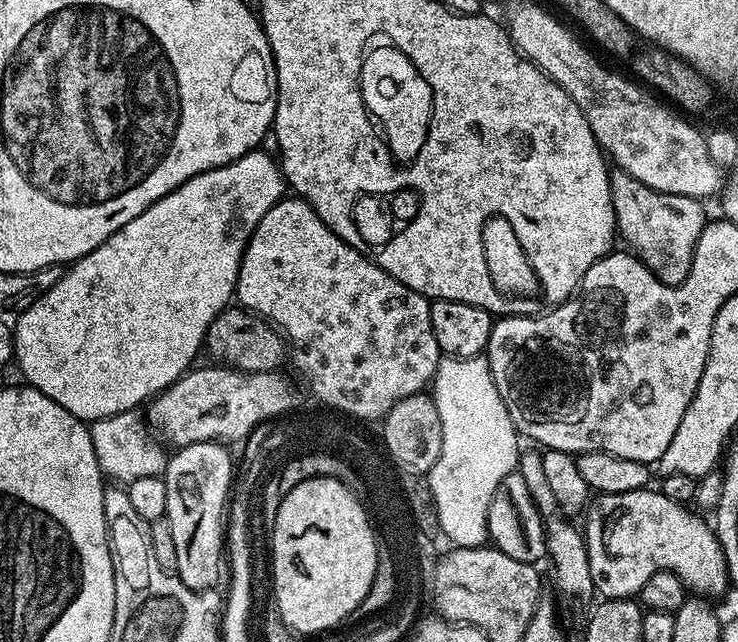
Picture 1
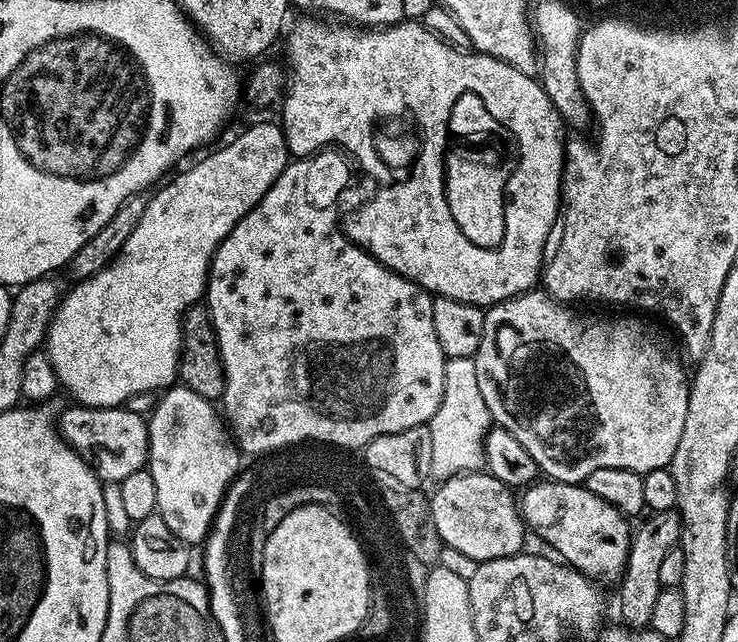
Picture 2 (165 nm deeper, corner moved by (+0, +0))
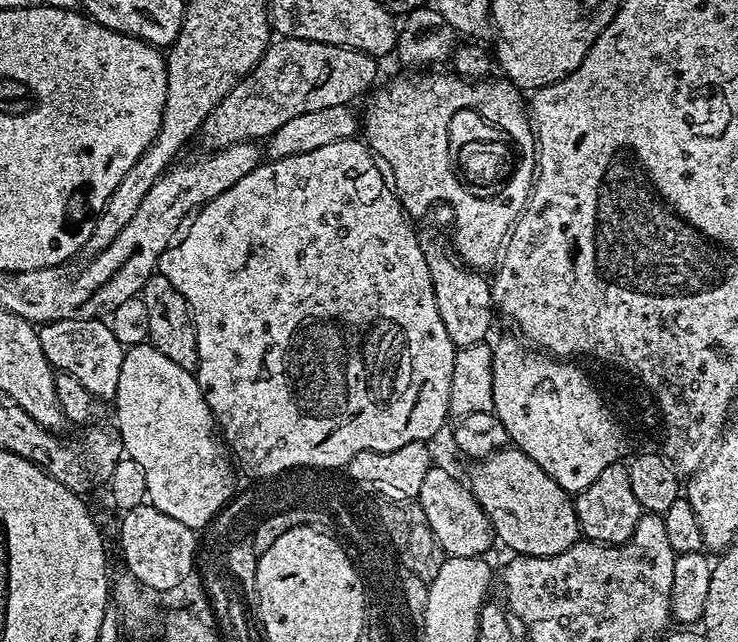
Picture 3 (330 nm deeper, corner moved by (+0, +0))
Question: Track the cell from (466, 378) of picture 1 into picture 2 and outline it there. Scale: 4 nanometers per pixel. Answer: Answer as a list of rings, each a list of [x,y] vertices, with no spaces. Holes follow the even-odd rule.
[[[471,356],[466,358],[445,359],[444,361],[444,397],[438,410],[428,421],[430,438],[434,451],[432,453],[432,476],[437,481],[449,480],[462,472],[479,472],[484,468],[484,439],[488,437],[488,429],[494,421],[486,402],[482,398],[482,390],[478,390],[478,370],[476,361]]]

